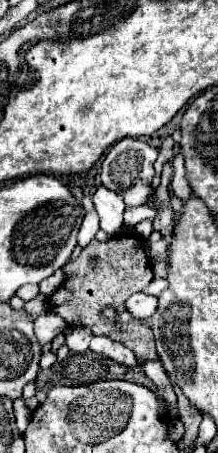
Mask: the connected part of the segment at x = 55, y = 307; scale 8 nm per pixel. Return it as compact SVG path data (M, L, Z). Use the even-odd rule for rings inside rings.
M119 235L105 243L93 239L81 251L77 261L67 263L63 269L67 277L63 285L49 297L49 311L61 315L67 321L67 325L91 327L95 335L107 335L121 341L123 345L133 349L133 353L137 355L139 367L141 367L141 355L145 355L145 359L159 359L155 351L153 333L147 327L139 325L139 319L133 319L133 315L125 311L125 299L145 289L153 279L149 259L139 239L129 235ZM107 305L111 305L117 311L117 317L119 317L117 327L113 327L113 323L109 321L103 321L103 309Z

